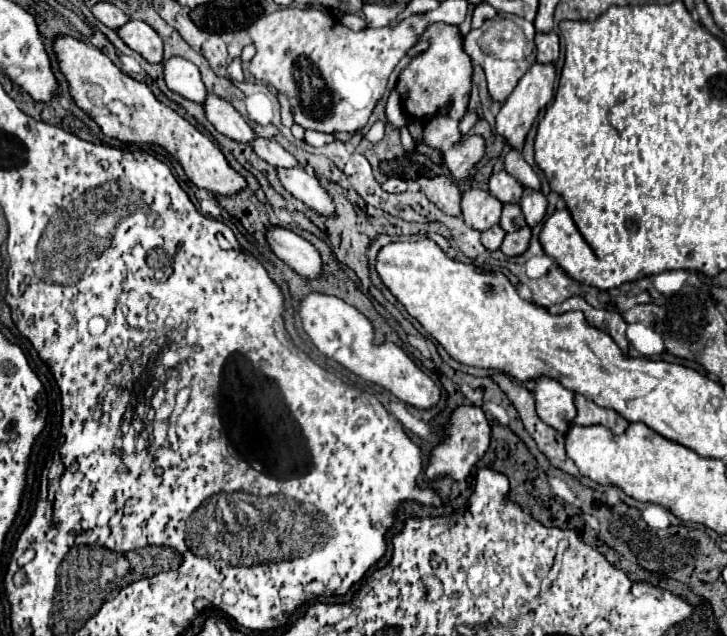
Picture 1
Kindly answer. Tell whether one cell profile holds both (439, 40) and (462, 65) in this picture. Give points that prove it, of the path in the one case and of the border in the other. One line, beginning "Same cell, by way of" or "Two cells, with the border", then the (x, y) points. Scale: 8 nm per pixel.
Same cell, by way of (451, 52)

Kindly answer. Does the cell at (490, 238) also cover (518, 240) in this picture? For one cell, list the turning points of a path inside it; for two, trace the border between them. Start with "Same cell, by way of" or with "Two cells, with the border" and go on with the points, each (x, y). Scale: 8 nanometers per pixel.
Two cells, with the border (500, 249), (500, 246), (502, 245), (502, 242), (504, 241), (504, 238), (506, 237), (507, 233)

